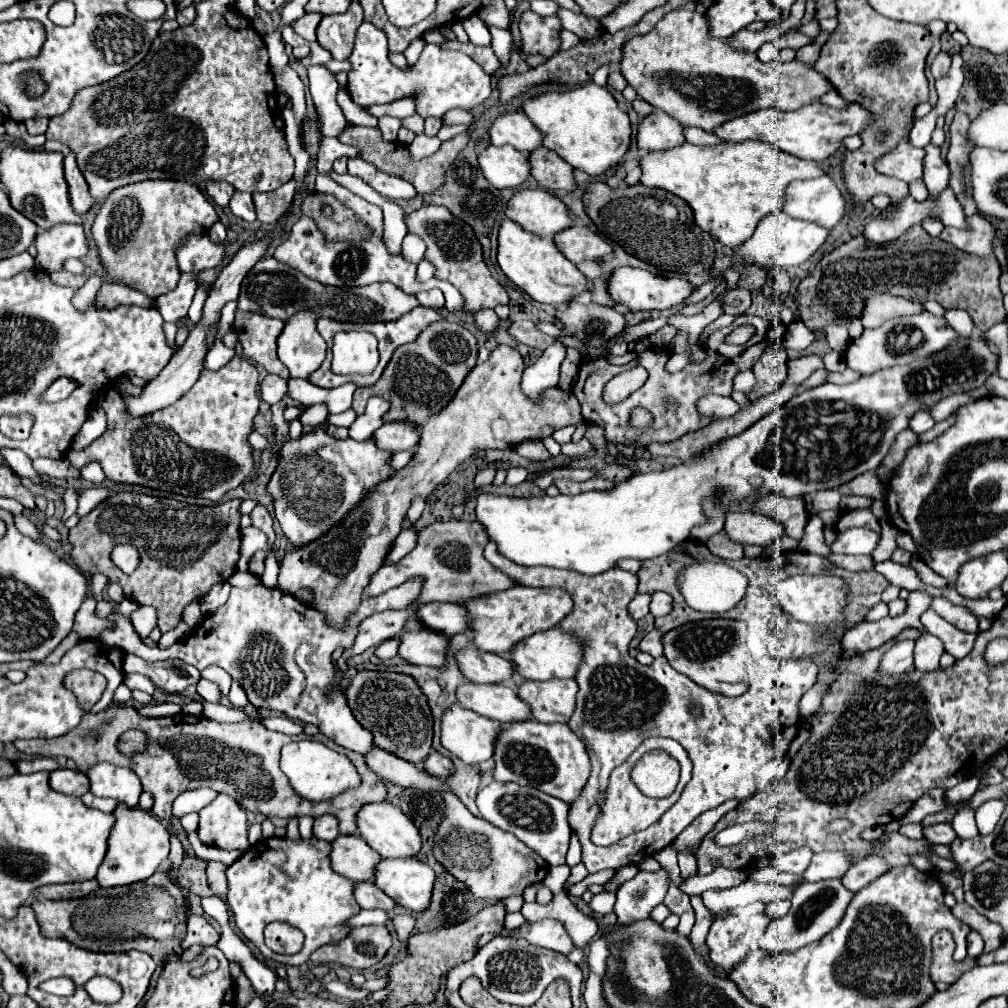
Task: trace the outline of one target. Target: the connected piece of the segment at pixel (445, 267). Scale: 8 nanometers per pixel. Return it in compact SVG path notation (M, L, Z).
M424 206L406 216L406 226L410 232L418 234L426 246L426 258L436 266L436 276L442 280L452 282L464 296L468 310L480 308L494 308L498 304L508 304L508 292L492 278L484 258L482 246L468 222L452 216L452 212L444 206Z

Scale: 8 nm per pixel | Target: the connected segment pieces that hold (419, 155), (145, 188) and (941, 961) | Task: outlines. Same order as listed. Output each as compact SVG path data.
M416 136L414 142L408 146L408 154L410 158L414 160L422 160L422 158L428 158L430 154L434 154L438 148L440 148L440 140L438 138L428 138L428 136Z
M146 180L118 188L100 206L92 234L100 248L102 264L108 268L110 278L118 278L158 298L176 288L180 280L174 248L192 232L202 234L218 214L196 184L176 180Z
M942 930L932 939L932 980L936 982L956 982L964 972L972 970L976 966L976 960L964 960L964 962L954 962L953 952L955 950L955 943L952 938L952 933L947 930Z

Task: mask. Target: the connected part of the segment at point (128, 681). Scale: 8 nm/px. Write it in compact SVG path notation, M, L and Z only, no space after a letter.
M132 674L132 676L126 676L124 679L124 683L130 689L134 690L144 690L144 692L148 692L148 694L154 694L155 686L148 678L144 678L142 674Z

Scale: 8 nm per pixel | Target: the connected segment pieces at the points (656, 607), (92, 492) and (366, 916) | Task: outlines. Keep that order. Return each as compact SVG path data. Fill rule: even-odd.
M656 592L652 594L652 604L650 604L650 612L654 616L666 616L672 610L672 596L666 592Z
M94 486L94 488L90 488L90 490L84 490L84 494L78 498L78 510L76 510L76 514L78 514L78 516L88 514L88 512L94 510L104 498L108 498L108 494L110 494L110 488L106 488L106 486Z
M360 910L356 916L350 918L348 926L364 926L364 924L386 924L390 918L382 910Z

